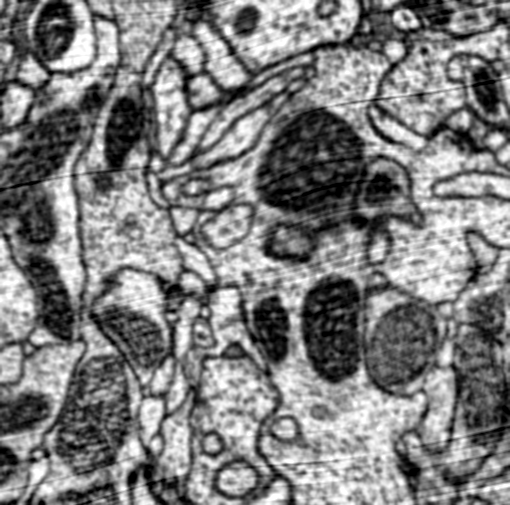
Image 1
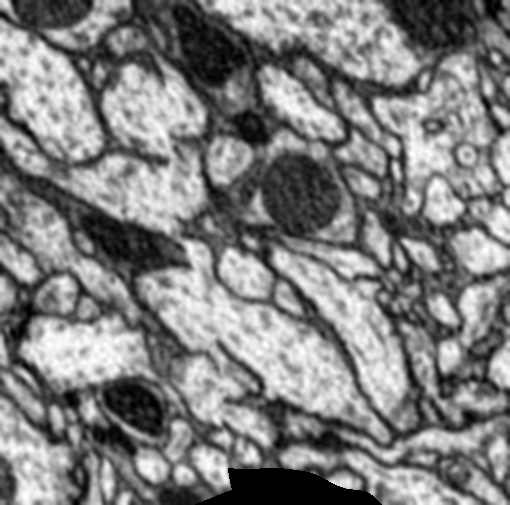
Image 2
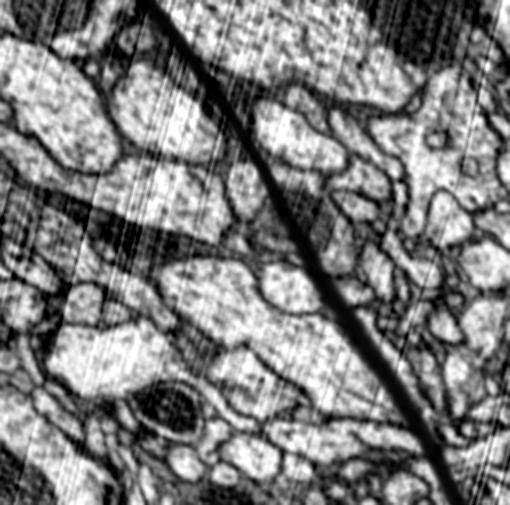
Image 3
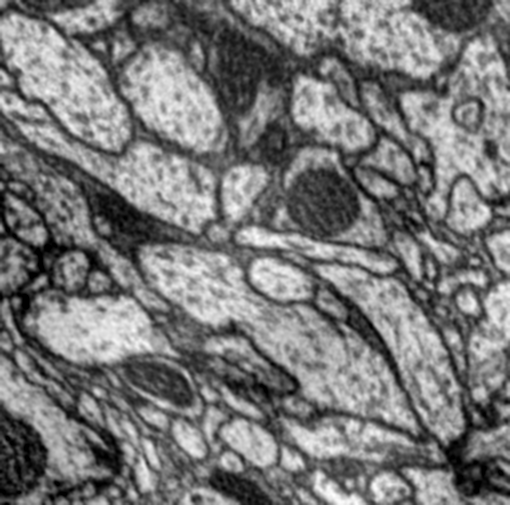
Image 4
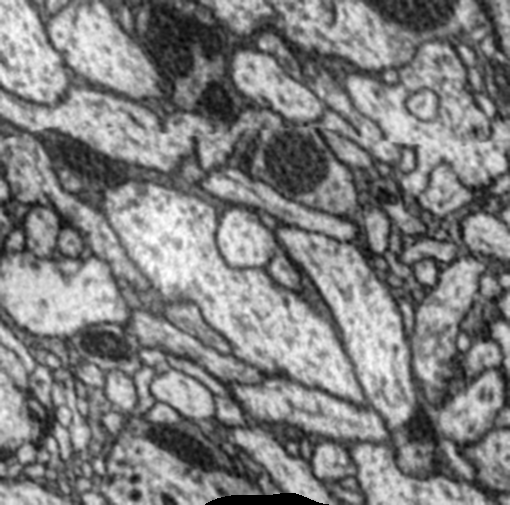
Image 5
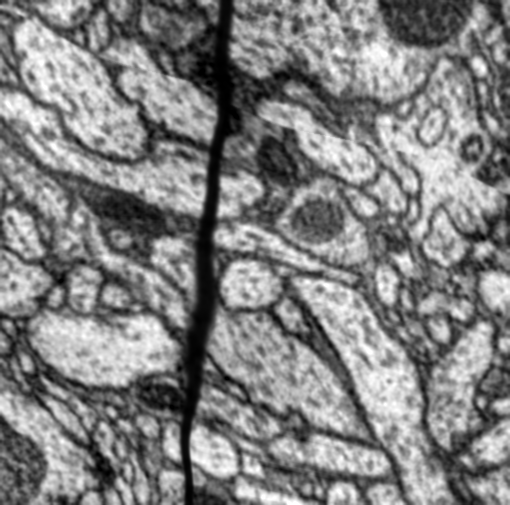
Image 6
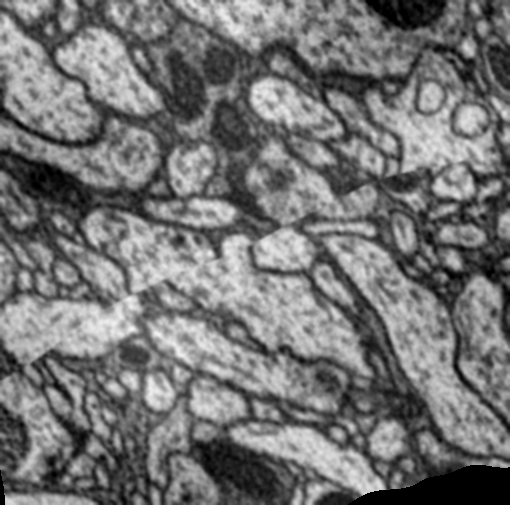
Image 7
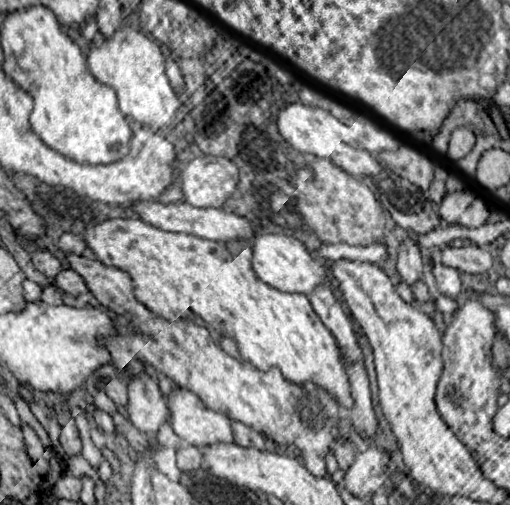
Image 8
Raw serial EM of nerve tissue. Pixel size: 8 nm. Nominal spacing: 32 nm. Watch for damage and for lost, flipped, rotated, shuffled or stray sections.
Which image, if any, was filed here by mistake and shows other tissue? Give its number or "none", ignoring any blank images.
1

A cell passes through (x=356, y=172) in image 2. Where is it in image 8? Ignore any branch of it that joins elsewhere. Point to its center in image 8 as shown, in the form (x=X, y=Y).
(x=363, y=164)

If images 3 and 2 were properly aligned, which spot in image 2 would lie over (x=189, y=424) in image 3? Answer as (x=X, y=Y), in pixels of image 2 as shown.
(x=153, y=423)

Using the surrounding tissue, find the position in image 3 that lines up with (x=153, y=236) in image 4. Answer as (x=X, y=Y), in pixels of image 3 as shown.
(x=163, y=251)

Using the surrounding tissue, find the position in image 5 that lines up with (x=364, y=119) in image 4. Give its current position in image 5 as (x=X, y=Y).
(x=306, y=91)

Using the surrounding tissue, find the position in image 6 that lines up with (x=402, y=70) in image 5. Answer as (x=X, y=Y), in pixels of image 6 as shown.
(x=415, y=93)

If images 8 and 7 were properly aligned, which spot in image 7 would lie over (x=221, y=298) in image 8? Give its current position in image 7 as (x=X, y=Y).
(x=228, y=290)

